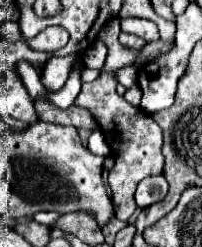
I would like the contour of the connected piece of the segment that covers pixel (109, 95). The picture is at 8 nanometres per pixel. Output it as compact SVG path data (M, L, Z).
M119 19L115 21L109 21L101 33L99 33L99 39L107 45L109 53L107 53L107 61L101 69L101 75L93 81L93 83L85 83L81 87L81 93L75 101L75 105L79 107L85 107L93 113L93 117L97 119L97 123L101 125L101 131L113 151L113 157L115 157L115 165L113 169L109 171L109 187L111 187L111 201L113 201L113 207L115 207L115 217L119 221L127 221L133 211L137 209L135 205L135 199L133 199L133 193L135 193L135 187L141 179L149 177L149 175L159 175L163 173L163 153L161 153L161 145L163 145L163 131L161 127L153 121L151 115L143 113L141 109L129 105L119 93L117 93L117 69L121 67L135 67L135 69L141 69L145 63L151 63L151 61L157 61L159 57L163 57L163 53L169 53L173 49L173 41L153 41L153 43L147 43L143 49L129 49L125 45L119 43L117 35L121 33L121 27L119 27Z

